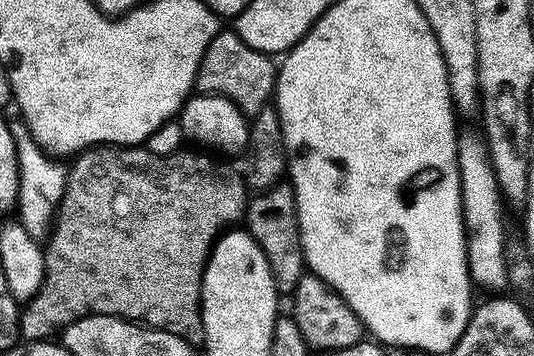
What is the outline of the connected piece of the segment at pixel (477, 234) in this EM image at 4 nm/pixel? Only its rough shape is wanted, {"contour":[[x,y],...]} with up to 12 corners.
{"contour":[[460,135],[473,282],[509,288],[502,194],[485,140]]}

